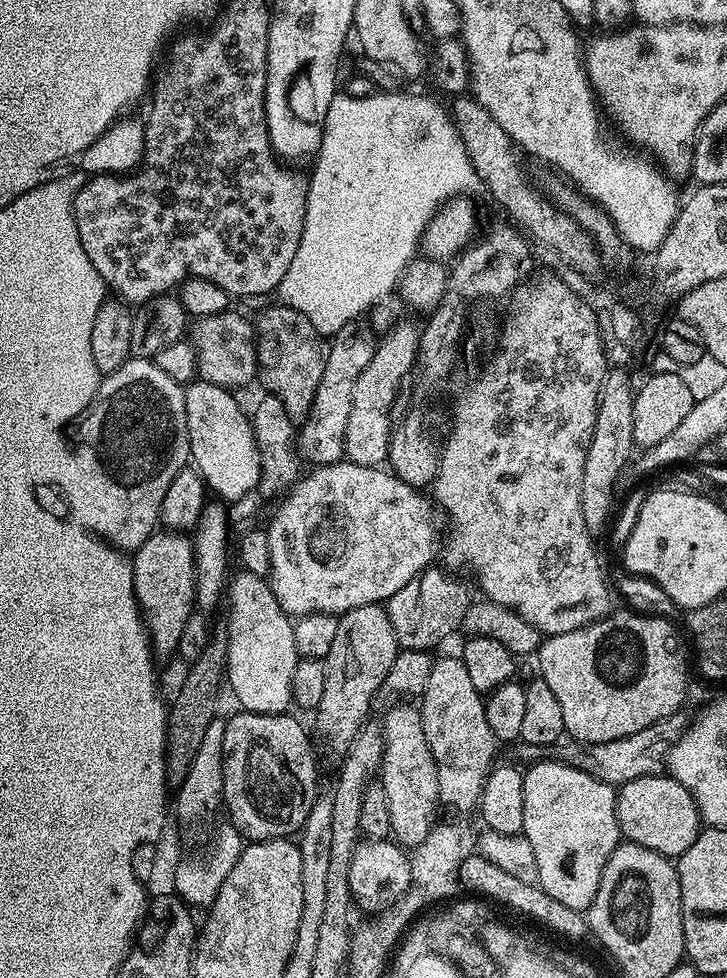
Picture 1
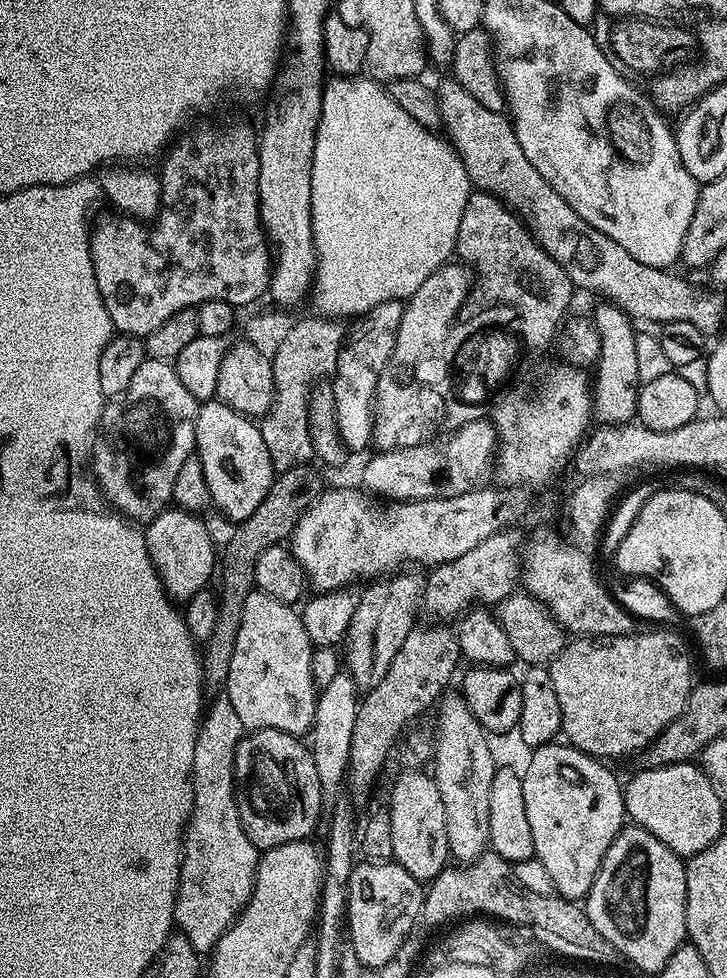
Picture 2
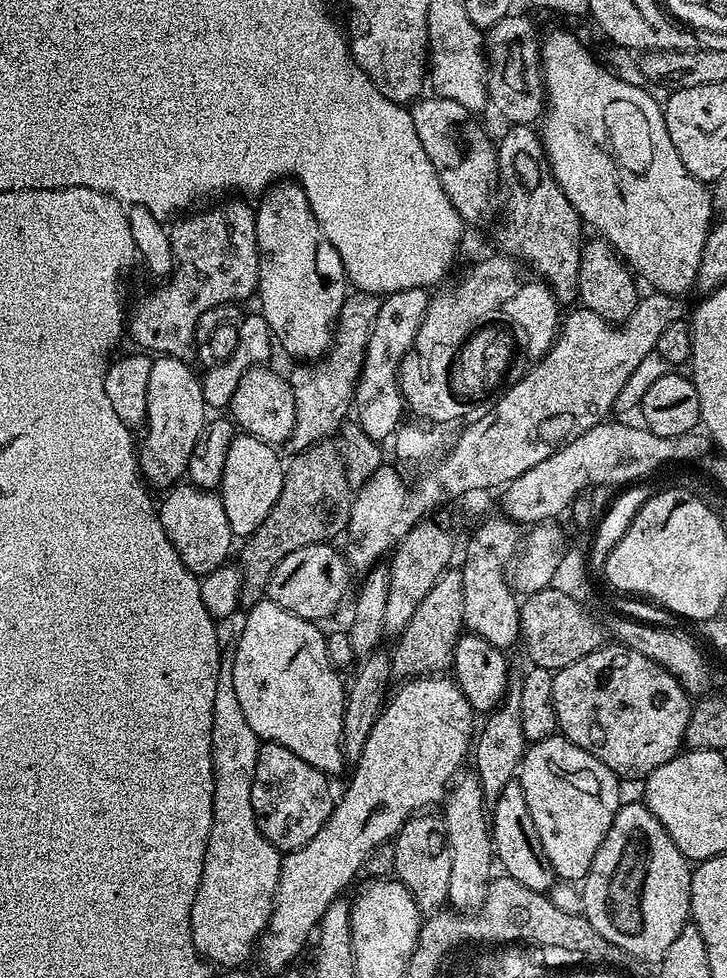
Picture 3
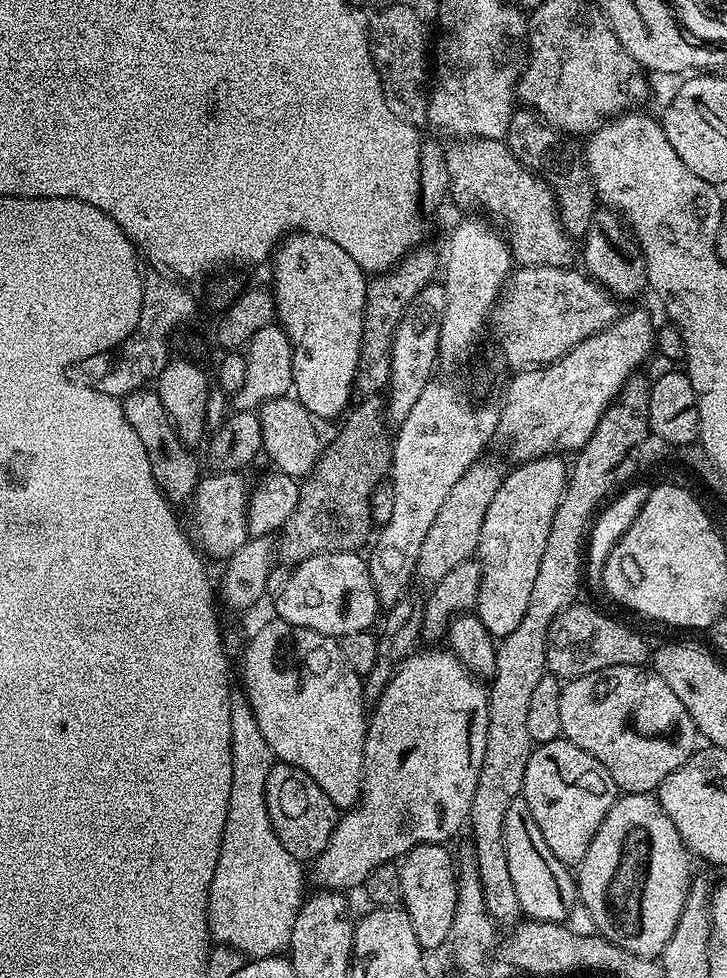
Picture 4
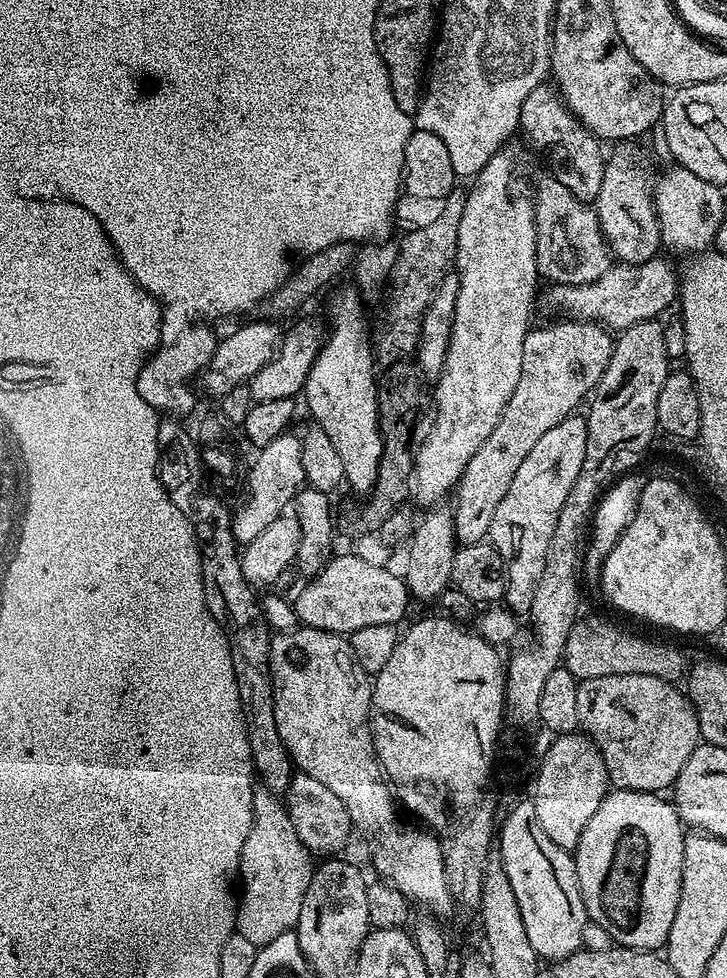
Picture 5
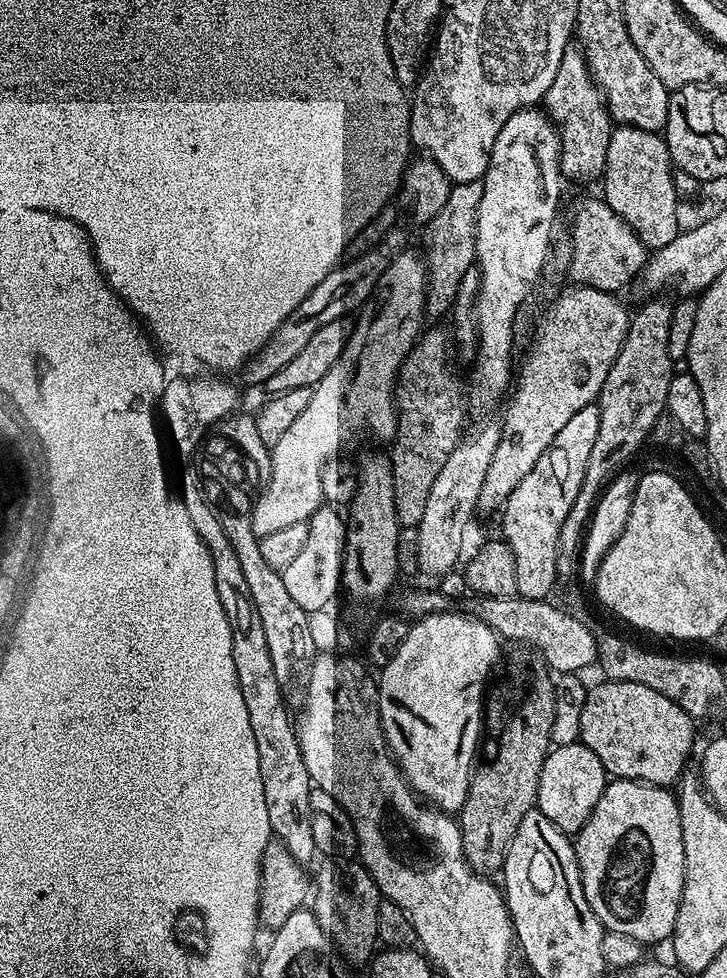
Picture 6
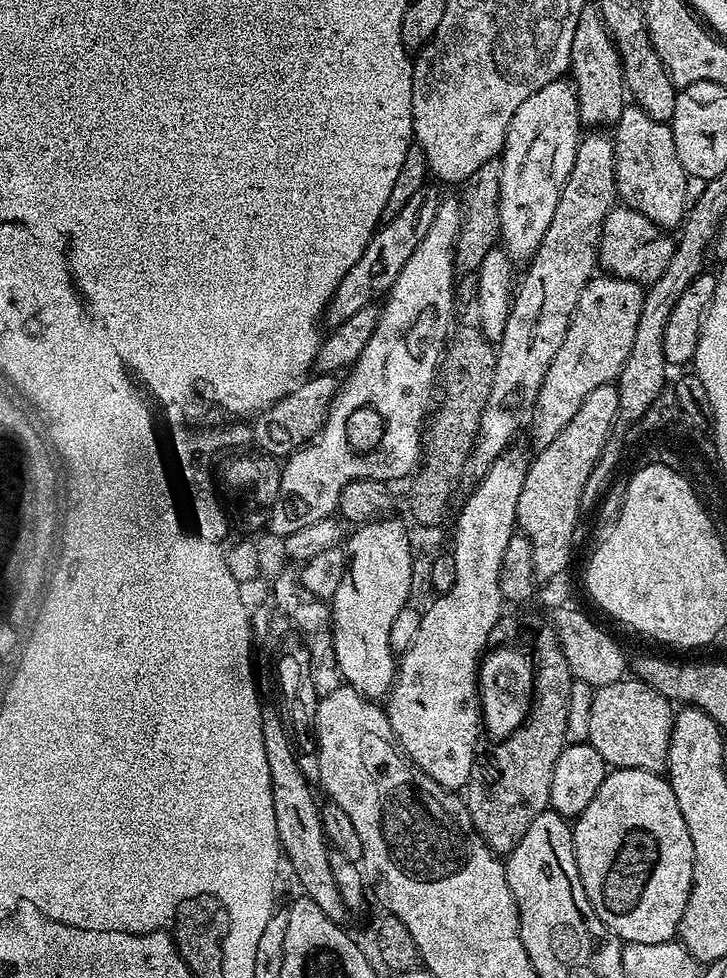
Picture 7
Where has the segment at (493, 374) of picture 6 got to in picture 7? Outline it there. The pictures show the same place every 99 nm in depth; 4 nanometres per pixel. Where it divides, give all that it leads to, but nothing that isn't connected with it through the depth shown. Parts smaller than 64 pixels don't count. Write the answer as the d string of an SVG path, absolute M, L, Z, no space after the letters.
M561 78L542 86L542 90L530 94L530 98L526 98L526 102L522 102L518 110L514 110L514 118L510 118L510 126L506 130L504 150L498 157L502 170L498 198L500 240L503 249L513 261L531 261L532 255L538 250L546 234L546 226L550 226L550 218L554 218L554 210L558 210L558 198L566 186L566 178L570 178L581 135L576 89L567 79Z

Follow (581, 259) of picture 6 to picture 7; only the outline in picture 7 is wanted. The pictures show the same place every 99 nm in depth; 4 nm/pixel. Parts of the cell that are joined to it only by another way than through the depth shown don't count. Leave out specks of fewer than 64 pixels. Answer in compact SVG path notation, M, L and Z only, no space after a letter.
M613 206L606 214L602 234L598 264L607 275L633 280L638 285L647 286L662 278L662 270L670 266L670 258L676 253L676 240L665 229L659 228L646 214L623 206Z

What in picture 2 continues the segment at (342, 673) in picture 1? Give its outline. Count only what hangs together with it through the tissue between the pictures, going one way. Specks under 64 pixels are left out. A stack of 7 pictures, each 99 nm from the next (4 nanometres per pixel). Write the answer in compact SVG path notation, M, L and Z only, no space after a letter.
M400 570L387 578L377 579L367 585L368 589L360 592L358 610L354 610L354 618L350 622L350 630L346 637L346 671L352 675L357 689L367 690L378 686L382 682L386 670L390 670L390 662L394 662L394 654L398 654L398 649L402 647L402 642L406 642L406 634L410 634L413 628L417 627L416 611L419 613L422 608L424 598L423 575L419 576L416 570Z

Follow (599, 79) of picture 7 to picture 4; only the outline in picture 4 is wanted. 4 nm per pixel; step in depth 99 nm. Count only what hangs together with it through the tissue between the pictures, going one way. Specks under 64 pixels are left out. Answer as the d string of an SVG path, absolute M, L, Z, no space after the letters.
M513 111L512 117L508 119L508 149L514 158L518 158L518 162L522 162L522 166L547 182L552 190L560 227L565 233L572 238L583 238L588 232L592 215L598 211L596 191L592 189L592 177L588 174L585 161L577 149L576 152L572 149L571 139L544 123L535 112L524 111Z

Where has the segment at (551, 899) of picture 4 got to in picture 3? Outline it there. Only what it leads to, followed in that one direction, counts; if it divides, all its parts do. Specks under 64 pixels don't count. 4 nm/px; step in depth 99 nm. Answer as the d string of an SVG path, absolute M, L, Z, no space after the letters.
M514 779L498 794L490 810L492 825L492 847L495 859L510 878L522 882L522 886L531 892L547 893L554 883L554 873L546 866L542 838L538 838L538 826L534 826L534 818L530 818L530 806L526 806L526 794L522 790L519 779Z

